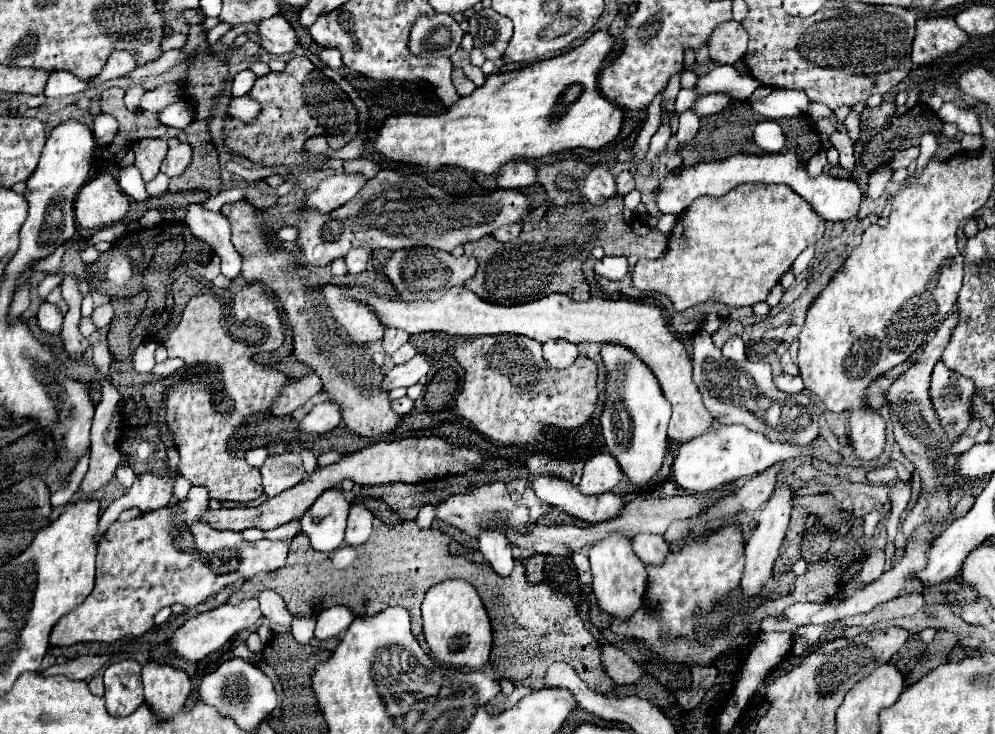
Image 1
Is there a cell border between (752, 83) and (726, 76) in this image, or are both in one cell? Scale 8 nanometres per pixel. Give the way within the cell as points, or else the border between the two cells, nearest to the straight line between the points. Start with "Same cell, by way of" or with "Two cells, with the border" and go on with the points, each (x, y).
Same cell, by way of (751, 84)

